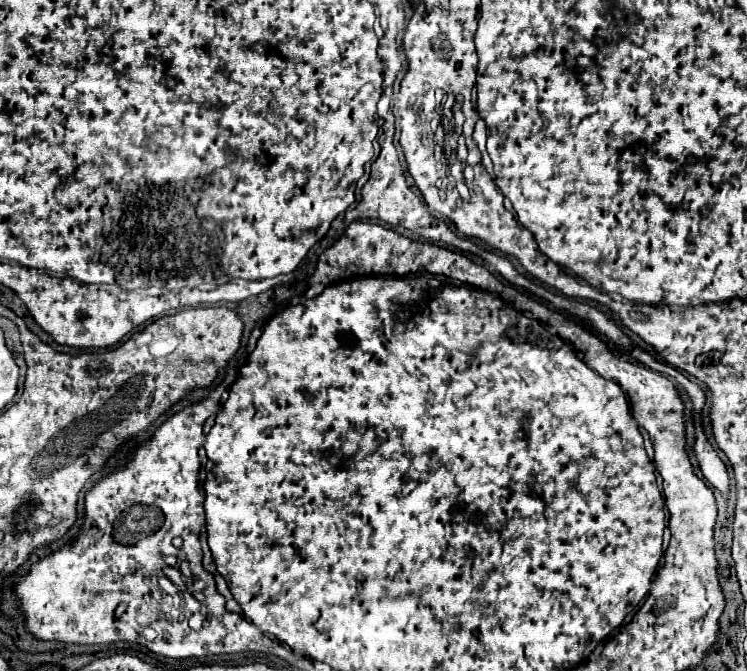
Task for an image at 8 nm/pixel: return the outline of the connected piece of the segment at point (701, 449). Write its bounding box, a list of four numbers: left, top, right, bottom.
[694,430,730,494]

